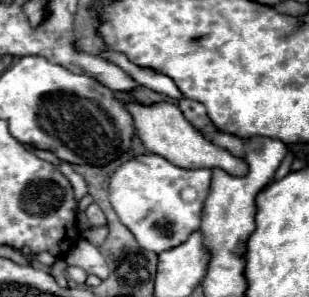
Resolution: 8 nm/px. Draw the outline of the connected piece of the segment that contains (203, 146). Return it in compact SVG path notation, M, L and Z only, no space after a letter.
M129 101L125 103L125 109L131 113L133 117L133 127L137 137L141 139L141 143L145 145L147 151L157 153L161 157L165 157L167 161L171 161L177 167L185 167L185 169L197 169L197 167L221 167L231 175L245 175L247 173L247 163L233 157L231 153L215 147L213 143L209 143L181 113L181 109L175 103L139 103L139 101Z

